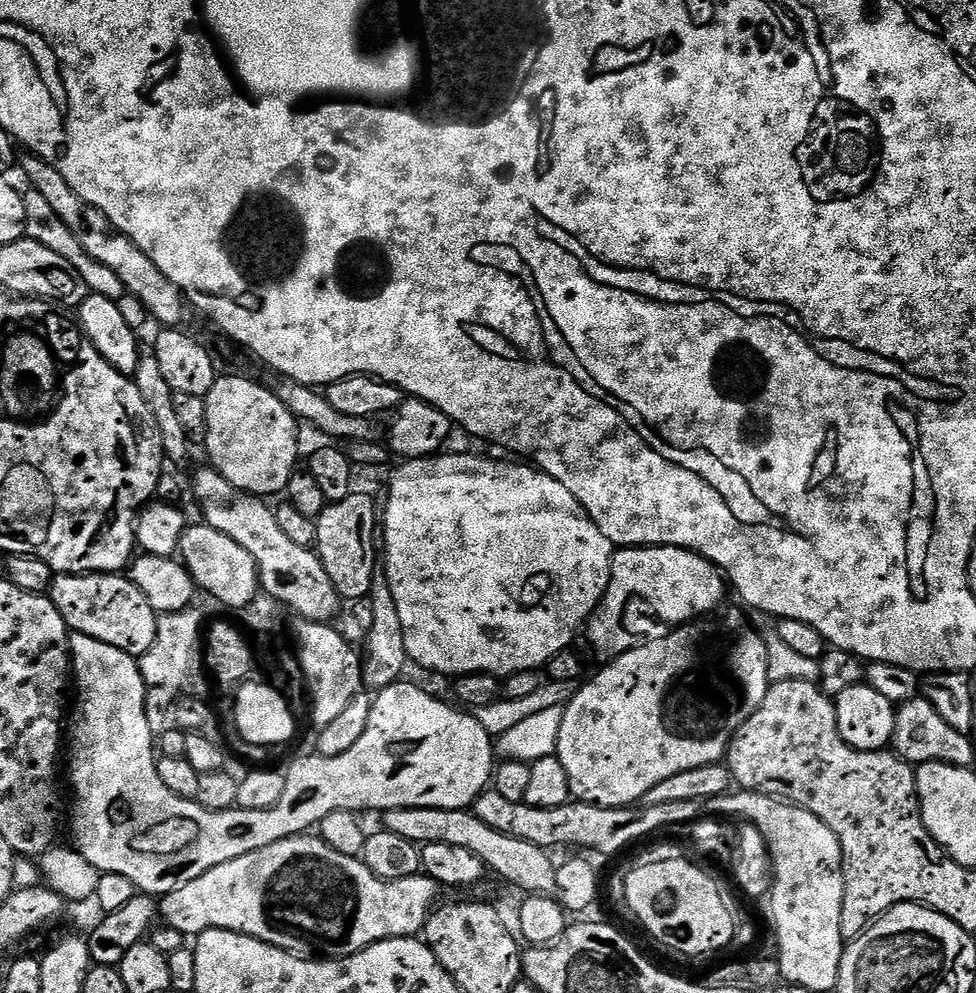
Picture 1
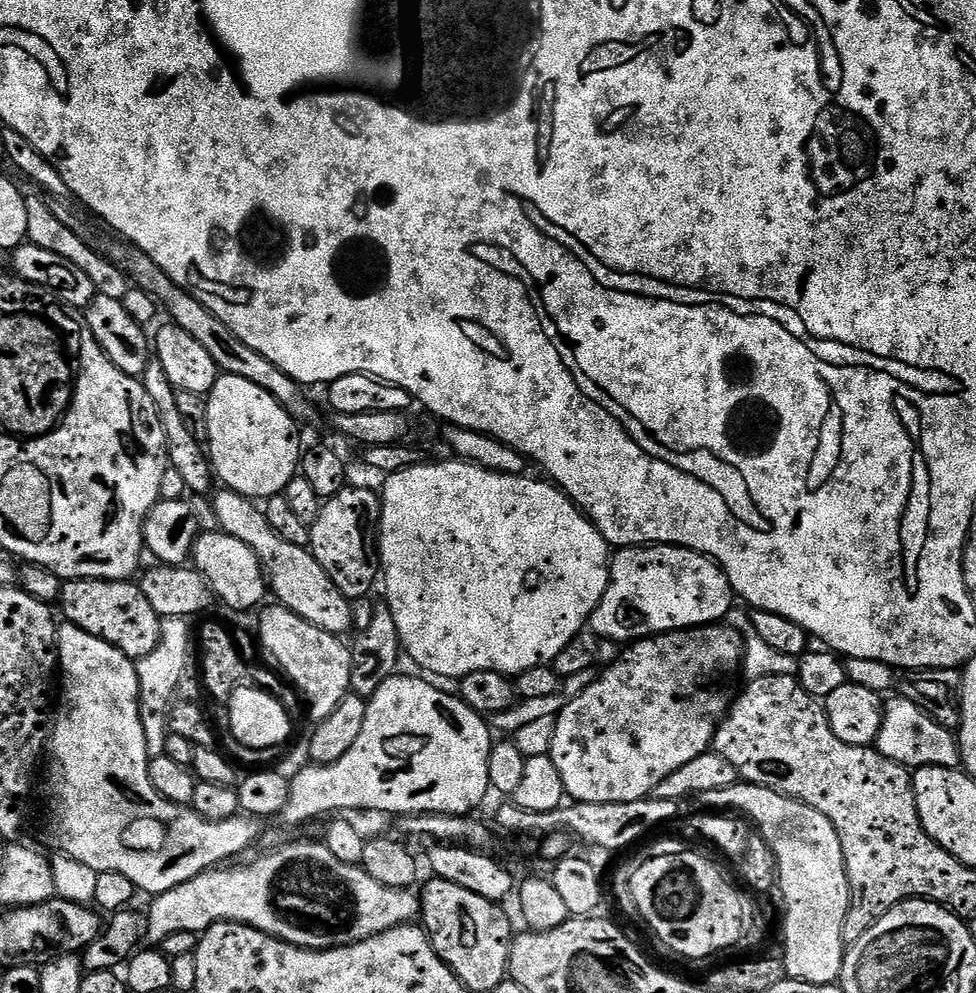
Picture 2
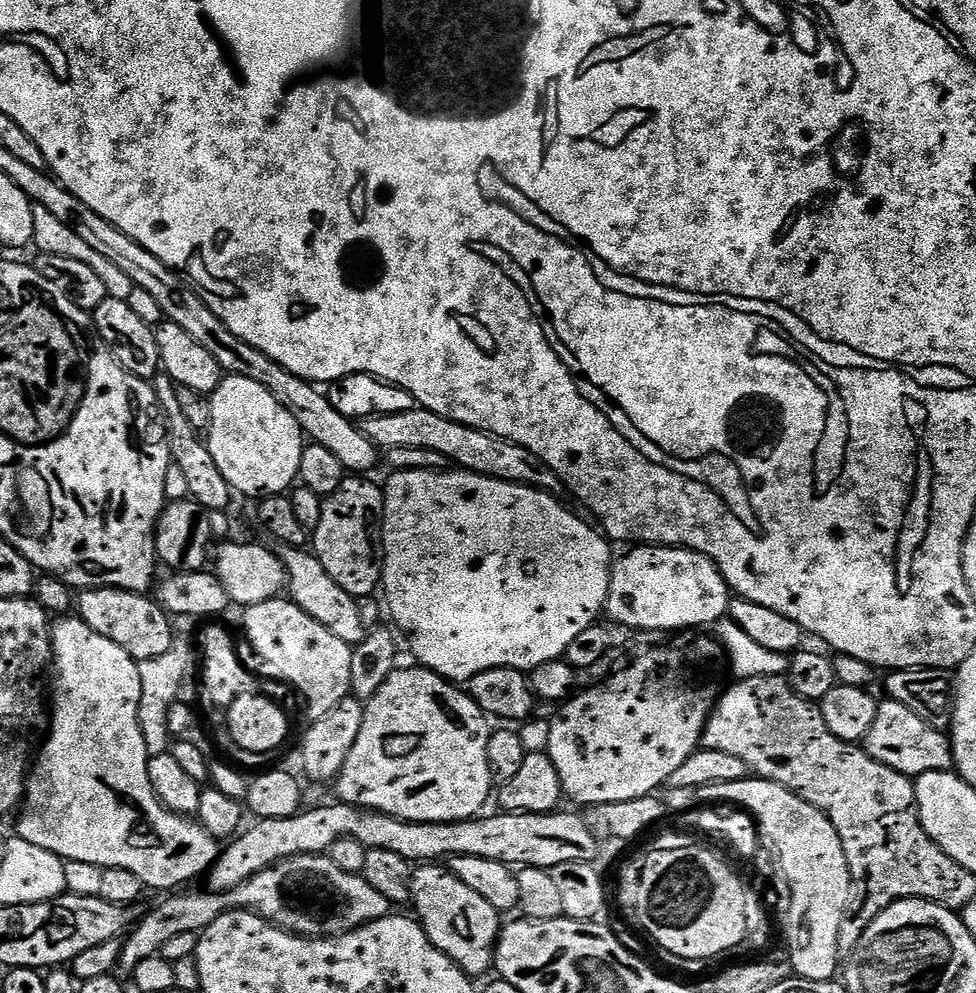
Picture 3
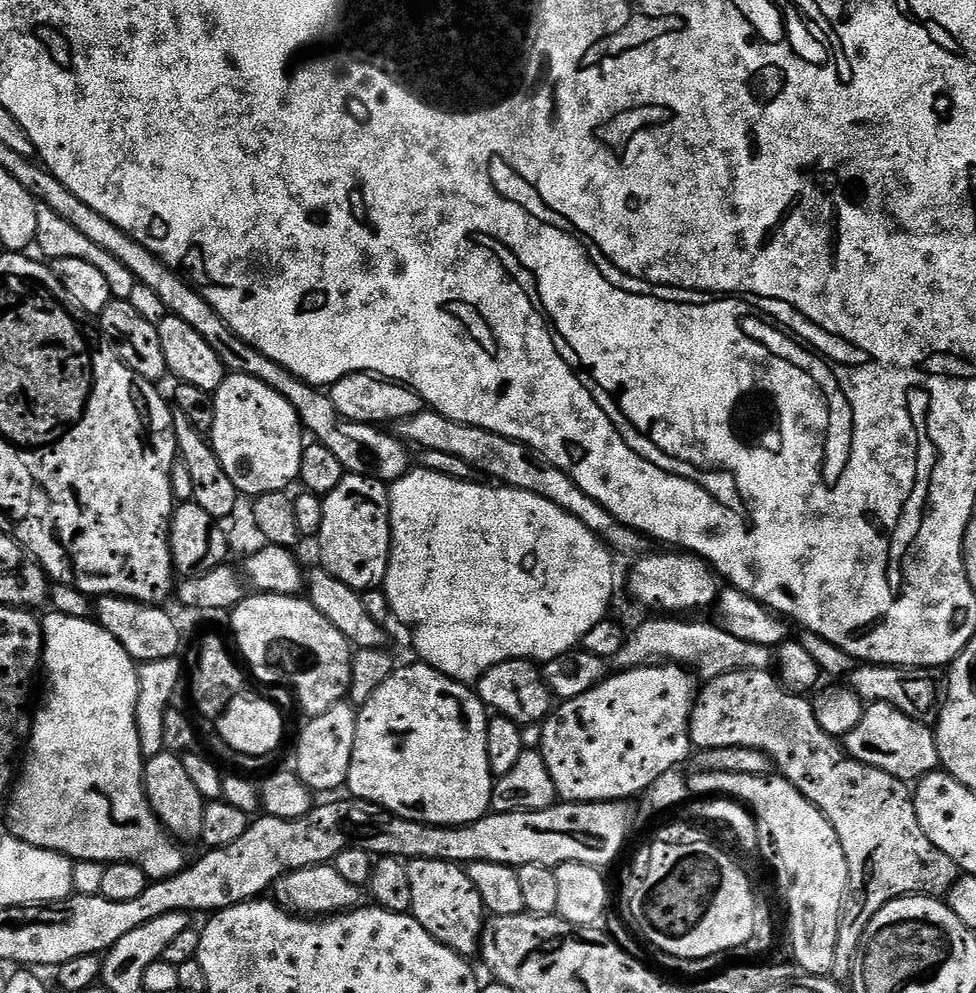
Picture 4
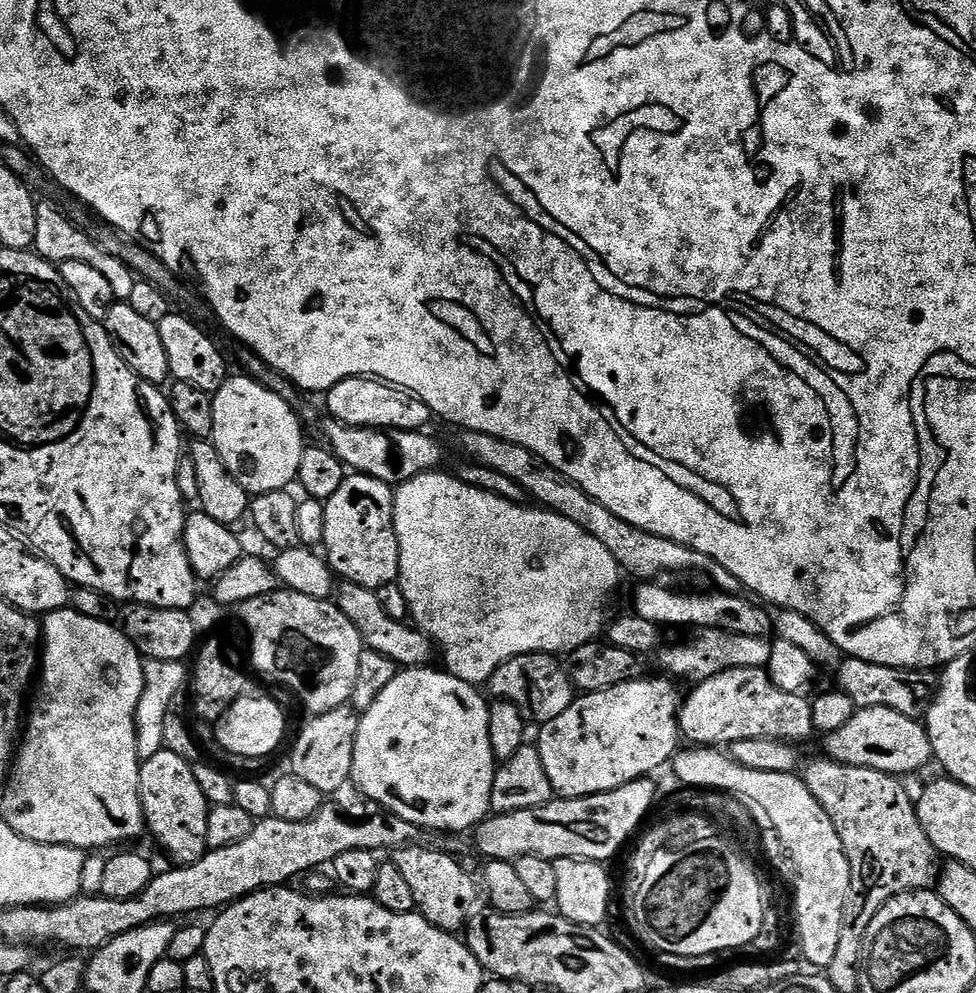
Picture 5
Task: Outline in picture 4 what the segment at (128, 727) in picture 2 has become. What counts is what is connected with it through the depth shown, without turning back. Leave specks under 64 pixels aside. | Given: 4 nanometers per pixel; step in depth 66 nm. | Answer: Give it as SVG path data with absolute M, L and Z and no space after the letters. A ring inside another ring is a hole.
M52 610L49 616L43 617L44 625L44 659L43 671L48 671L48 689L44 692L44 701L40 709L35 709L32 721L32 734L28 737L26 755L22 760L22 767L18 772L18 779L14 784L8 804L8 829L13 836L19 836L28 844L45 848L51 852L60 852L73 861L94 860L97 862L123 862L137 864L149 881L165 880L167 876L178 874L186 866L184 852L167 828L162 827L159 818L152 813L148 796L144 792L144 765L146 757L140 753L140 739L136 725L136 707L138 706L138 690L140 689L140 674L137 661L122 647L118 638L110 634L95 619L70 618L66 614Z

